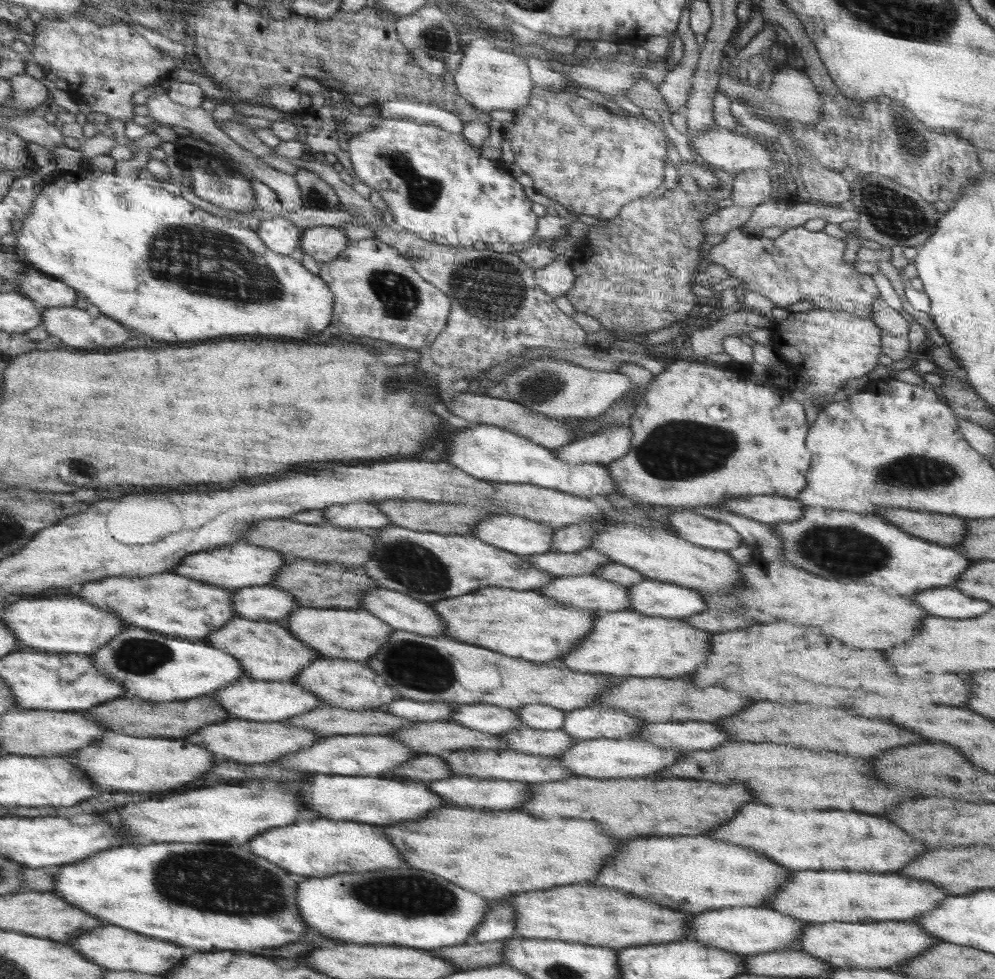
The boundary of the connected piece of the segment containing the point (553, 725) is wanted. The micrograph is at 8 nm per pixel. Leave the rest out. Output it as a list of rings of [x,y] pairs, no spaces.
[[[540,703],[525,705],[514,711],[518,713],[522,725],[540,730],[560,729],[567,714],[567,711],[561,711],[555,706]]]

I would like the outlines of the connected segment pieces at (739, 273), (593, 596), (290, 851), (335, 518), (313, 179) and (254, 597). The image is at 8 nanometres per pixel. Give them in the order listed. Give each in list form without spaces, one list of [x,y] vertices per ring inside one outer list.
[[[804,226],[785,230],[778,238],[751,236],[739,229],[728,232],[722,242],[713,246],[708,251],[710,263],[721,264],[730,273],[731,277],[743,280],[741,287],[745,291],[756,291],[766,295],[774,306],[786,309],[804,299],[812,299],[812,309],[831,311],[846,311],[863,319],[871,318],[873,302],[880,297],[872,275],[858,272],[855,264],[850,264],[844,259],[846,240],[832,237],[824,231],[811,232]]]
[[[598,575],[555,577],[552,583],[547,584],[545,587],[540,587],[537,590],[545,593],[546,597],[564,603],[565,605],[584,609],[596,609],[601,613],[625,611],[631,603],[629,587],[604,579]]]
[[[307,817],[290,826],[272,828],[250,842],[254,854],[304,876],[318,874],[318,878],[324,878],[340,872],[374,872],[408,866],[402,862],[396,846],[392,846],[388,833],[360,822]]]
[[[358,501],[350,504],[334,504],[322,509],[326,523],[340,527],[378,530],[391,525],[390,517],[377,507],[377,501]]]
[[[298,169],[294,175],[304,206],[330,209],[342,206],[341,197],[318,173]]]
[[[274,585],[242,587],[236,590],[233,607],[237,618],[278,621],[298,610],[297,598],[290,591]]]

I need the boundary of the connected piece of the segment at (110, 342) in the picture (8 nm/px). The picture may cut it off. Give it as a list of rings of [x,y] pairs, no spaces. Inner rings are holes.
[[[76,305],[47,308],[44,312],[42,325],[48,327],[48,331],[59,337],[66,346],[80,350],[88,348],[88,351],[94,350],[94,348],[120,346],[128,342],[133,336],[132,330],[122,321],[104,313],[102,313],[102,316],[96,317],[89,310],[84,310]]]

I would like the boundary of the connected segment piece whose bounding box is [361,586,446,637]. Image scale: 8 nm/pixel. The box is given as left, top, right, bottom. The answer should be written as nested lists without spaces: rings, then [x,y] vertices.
[[[380,586],[365,592],[363,601],[362,609],[381,617],[396,630],[446,637],[446,622],[430,603]]]

